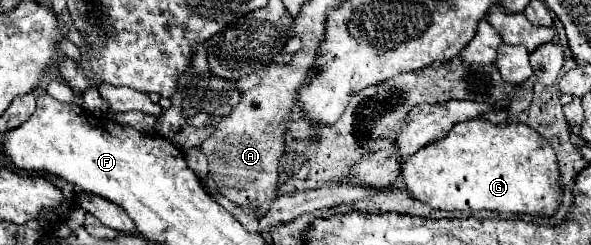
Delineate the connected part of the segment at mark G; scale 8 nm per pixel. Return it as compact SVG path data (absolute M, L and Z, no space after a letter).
M484 119L460 121L442 139L404 159L400 181L412 199L448 211L492 209L552 215L560 201L556 155L546 139L522 123L502 127Z

